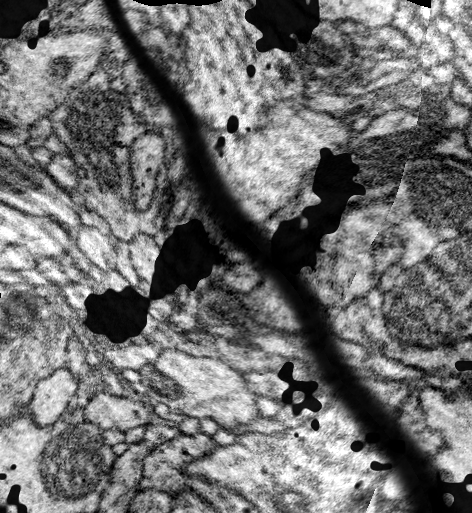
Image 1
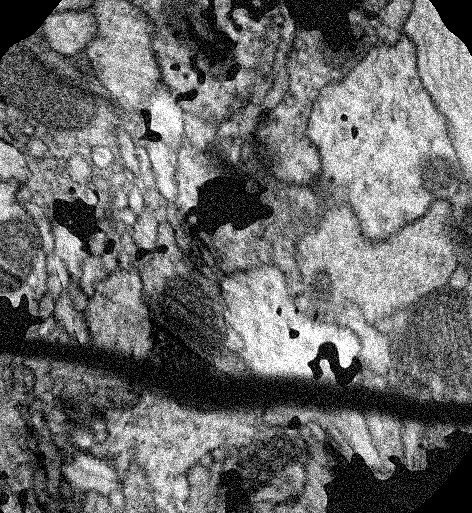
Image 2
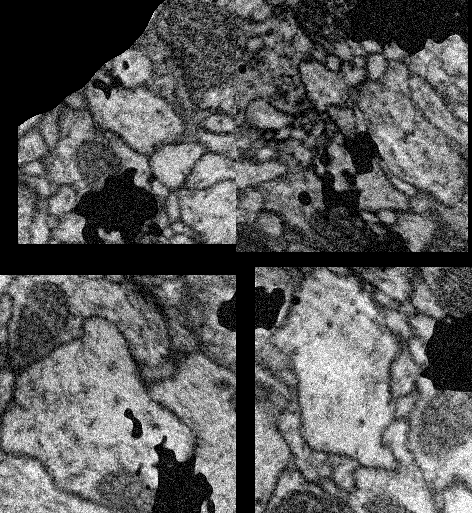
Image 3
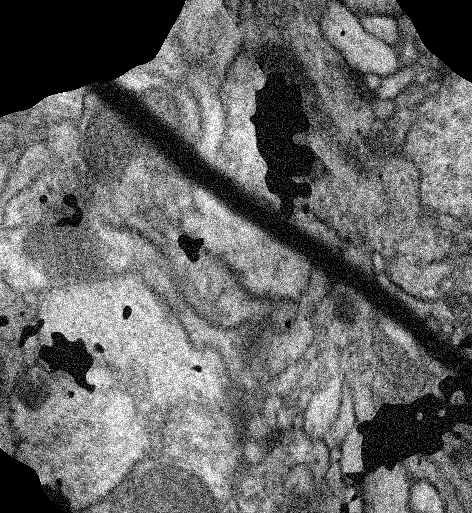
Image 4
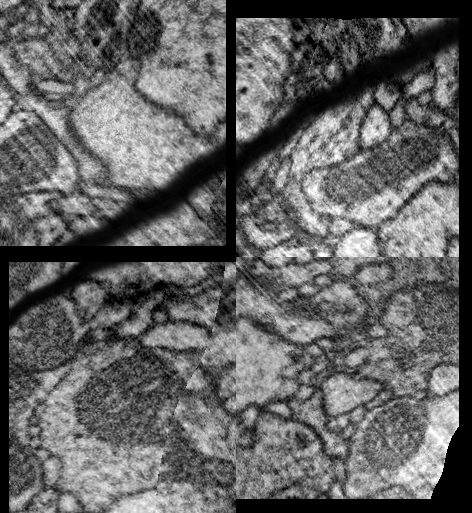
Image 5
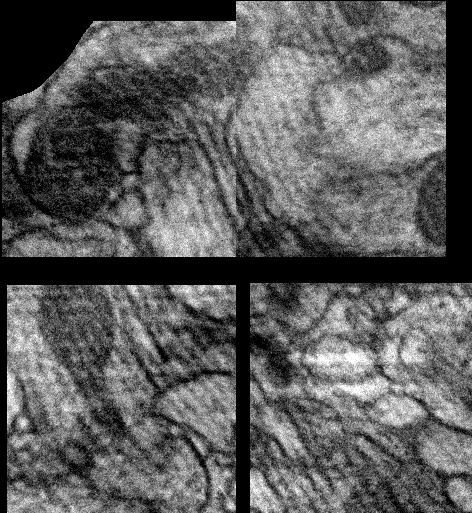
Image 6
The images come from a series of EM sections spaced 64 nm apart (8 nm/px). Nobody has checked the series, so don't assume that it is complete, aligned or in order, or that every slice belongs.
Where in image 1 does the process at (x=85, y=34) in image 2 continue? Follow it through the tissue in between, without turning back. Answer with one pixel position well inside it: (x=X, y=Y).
(x=17, y=258)

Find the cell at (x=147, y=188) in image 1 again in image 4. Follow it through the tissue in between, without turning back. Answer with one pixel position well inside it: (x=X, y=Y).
(x=250, y=487)

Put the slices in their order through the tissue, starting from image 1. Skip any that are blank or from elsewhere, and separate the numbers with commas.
1, 4, 6, 5, 3, 2

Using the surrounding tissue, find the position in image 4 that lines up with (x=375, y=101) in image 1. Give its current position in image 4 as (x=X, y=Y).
(x=10, y=312)

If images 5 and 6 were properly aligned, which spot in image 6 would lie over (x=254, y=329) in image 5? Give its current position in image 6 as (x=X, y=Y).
(x=227, y=389)

